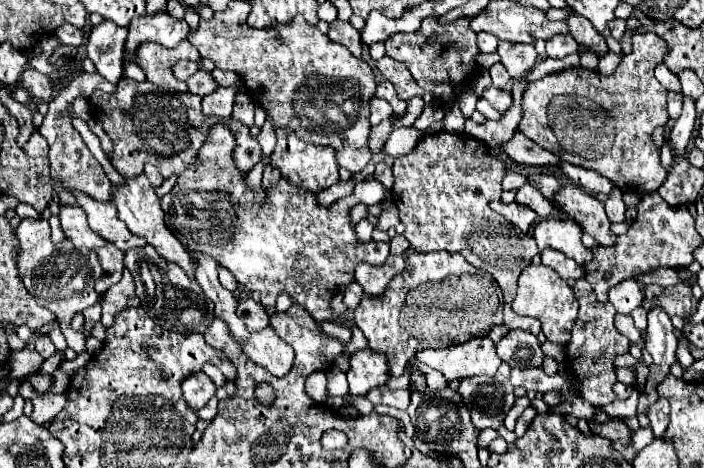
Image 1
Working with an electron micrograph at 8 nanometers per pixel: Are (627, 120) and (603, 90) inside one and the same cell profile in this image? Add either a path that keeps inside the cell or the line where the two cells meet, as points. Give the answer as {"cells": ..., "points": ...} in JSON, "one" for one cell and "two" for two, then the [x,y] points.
{"cells":"one","points":[[614,105]]}

